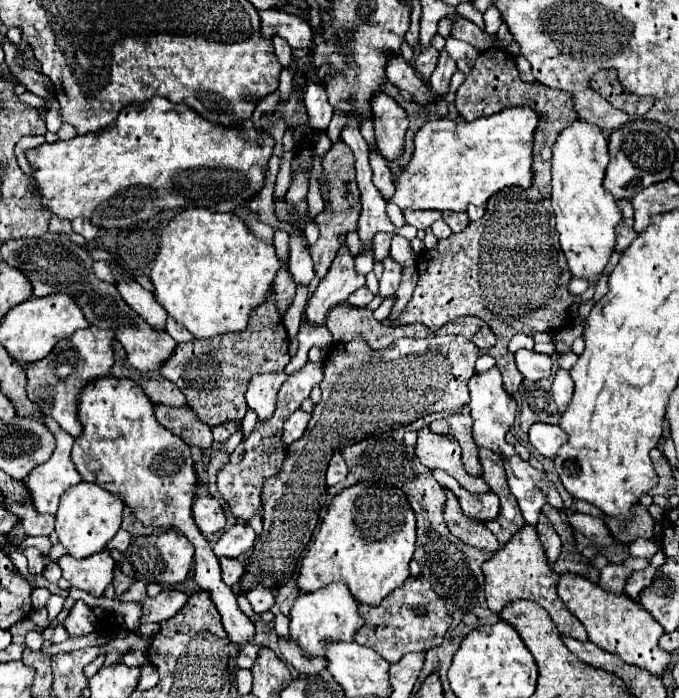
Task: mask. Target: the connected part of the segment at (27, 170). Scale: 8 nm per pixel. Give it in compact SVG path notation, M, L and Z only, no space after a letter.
M29 135L19 140L19 142L15 147L15 153L16 153L18 164L21 170L23 170L23 172L28 176L31 176L31 168L29 166L29 163L27 162L25 152L27 150L30 150L31 148L40 146L44 142L45 142L44 136Z

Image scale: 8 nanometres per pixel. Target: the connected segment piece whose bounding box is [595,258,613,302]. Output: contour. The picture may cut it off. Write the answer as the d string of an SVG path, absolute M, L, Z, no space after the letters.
M611 258L611 262L609 262L609 266L605 268L605 272L603 272L603 276L599 278L599 282L597 282L597 290L595 290L595 302L599 302L599 298L609 290L607 288L607 276L609 276L609 272L613 270L613 258Z

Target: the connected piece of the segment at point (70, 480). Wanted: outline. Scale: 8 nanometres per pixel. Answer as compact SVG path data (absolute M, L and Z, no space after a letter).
M44 414L44 424L47 428L55 434L55 440L57 440L57 446L55 446L55 452L51 454L51 458L47 462L43 462L41 466L37 466L35 470L29 472L27 478L23 478L23 486L29 490L29 496L33 500L33 506L37 512L49 512L49 514L55 514L57 512L57 506L59 506L59 500L61 496L65 494L65 490L69 490L71 486L79 484L81 482L81 476L77 474L71 458L69 458L69 452L71 452L71 446L73 446L73 438L61 430L61 427L49 416Z

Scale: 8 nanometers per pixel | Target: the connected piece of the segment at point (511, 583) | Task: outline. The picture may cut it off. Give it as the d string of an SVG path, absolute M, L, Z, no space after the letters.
M525 524L521 530L517 530L509 542L505 542L485 564L483 564L483 574L485 574L485 596L487 596L487 606L491 612L499 612L505 604L517 598L527 598L543 606L551 620L555 622L557 630L561 634L569 634L577 640L587 640L587 632L583 624L567 610L567 606L561 602L557 596L557 572L547 564L543 546L537 538L537 530L531 524Z

